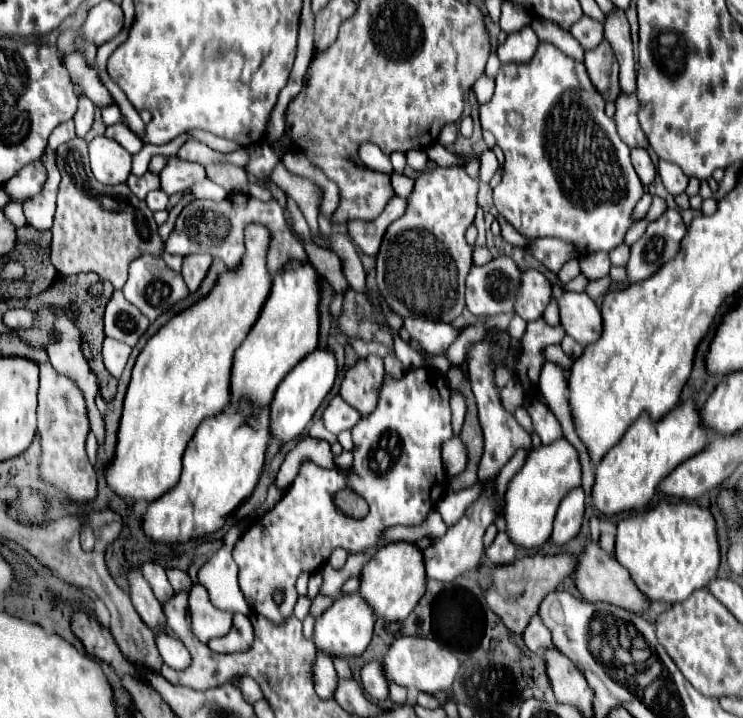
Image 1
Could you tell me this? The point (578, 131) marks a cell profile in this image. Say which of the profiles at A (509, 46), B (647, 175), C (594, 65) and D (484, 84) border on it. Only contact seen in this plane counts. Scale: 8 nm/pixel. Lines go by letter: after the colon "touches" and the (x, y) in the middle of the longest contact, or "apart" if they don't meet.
A: touches (525, 61)
B: touches (635, 170)
C: touches (593, 84)
D: touches (492, 94)

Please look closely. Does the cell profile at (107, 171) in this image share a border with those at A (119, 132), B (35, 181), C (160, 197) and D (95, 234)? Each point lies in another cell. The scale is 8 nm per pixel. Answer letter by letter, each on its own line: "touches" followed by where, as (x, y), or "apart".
A: touches (118, 143)
B: apart
C: apart
D: touches (95, 176)

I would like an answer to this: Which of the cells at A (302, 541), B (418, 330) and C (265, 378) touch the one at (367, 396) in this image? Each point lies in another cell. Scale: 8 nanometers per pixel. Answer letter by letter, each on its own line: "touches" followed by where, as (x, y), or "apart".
A: touches (377, 398)
B: apart
C: apart

